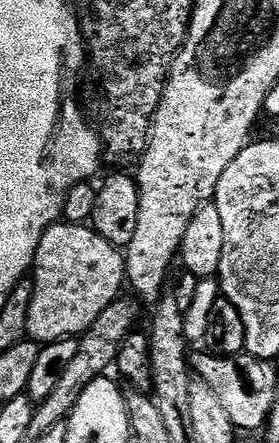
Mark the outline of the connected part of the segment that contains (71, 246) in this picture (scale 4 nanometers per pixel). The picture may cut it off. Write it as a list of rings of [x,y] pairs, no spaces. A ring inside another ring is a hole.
[[[61,220],[49,226],[43,240],[39,240],[31,281],[33,295],[27,312],[28,337],[38,344],[77,338],[89,330],[91,324],[99,320],[99,312],[116,302],[122,293],[127,282],[125,254],[103,240],[92,225]]]

